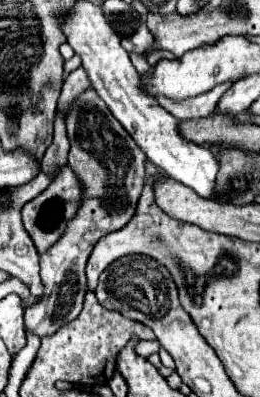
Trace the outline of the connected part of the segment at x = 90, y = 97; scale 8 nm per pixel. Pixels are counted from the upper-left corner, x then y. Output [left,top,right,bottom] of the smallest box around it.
[25,89,147,337]

